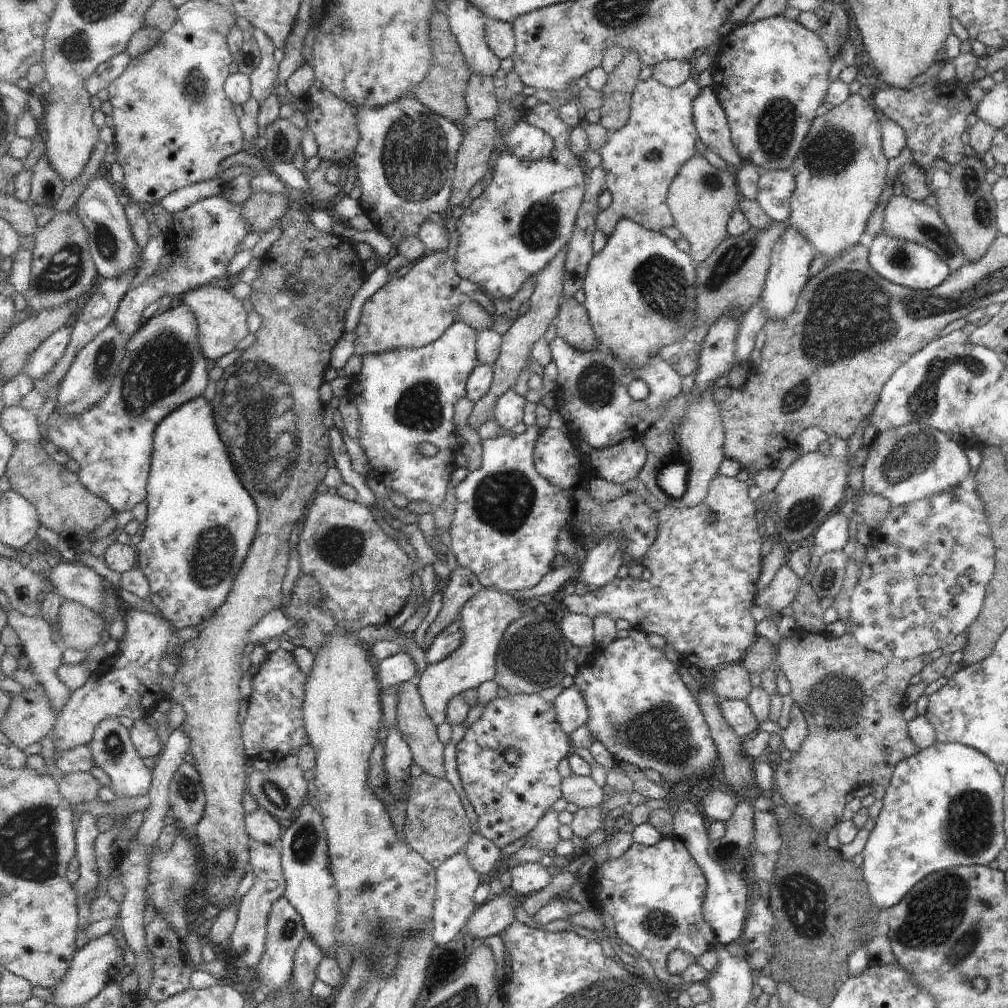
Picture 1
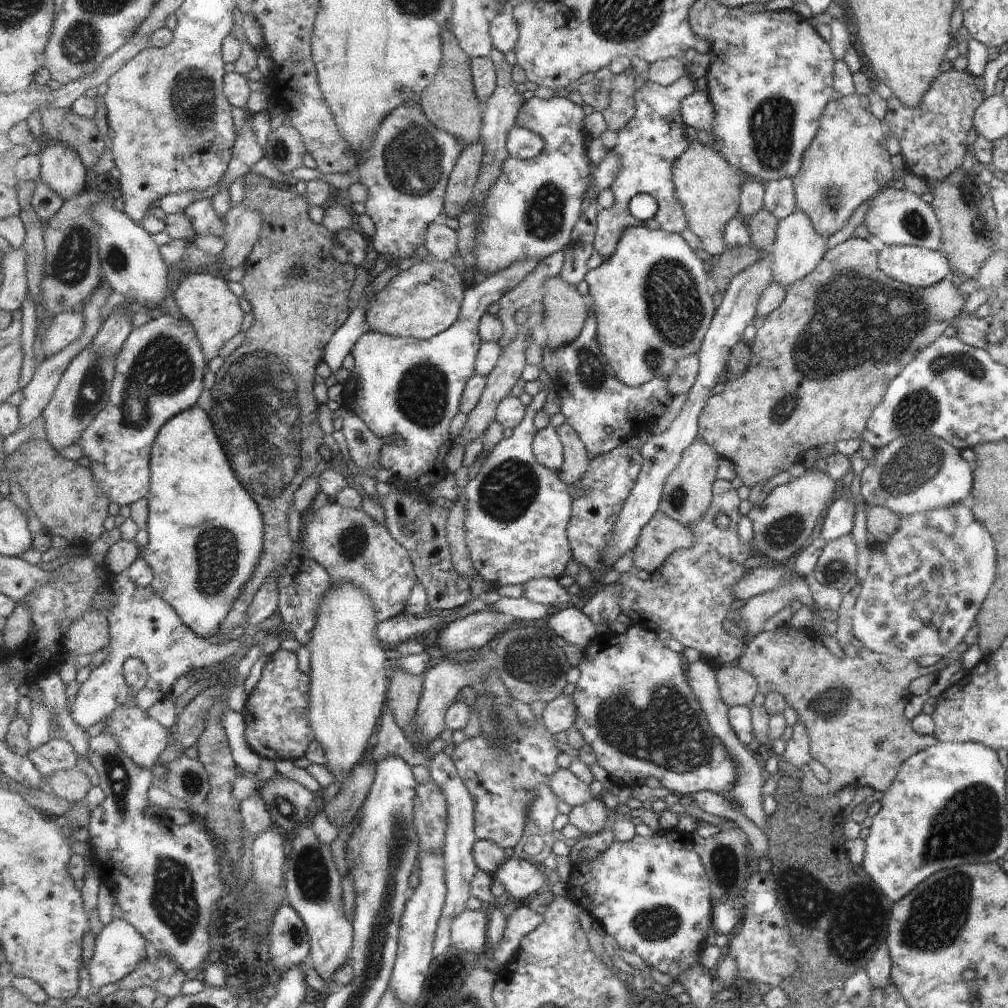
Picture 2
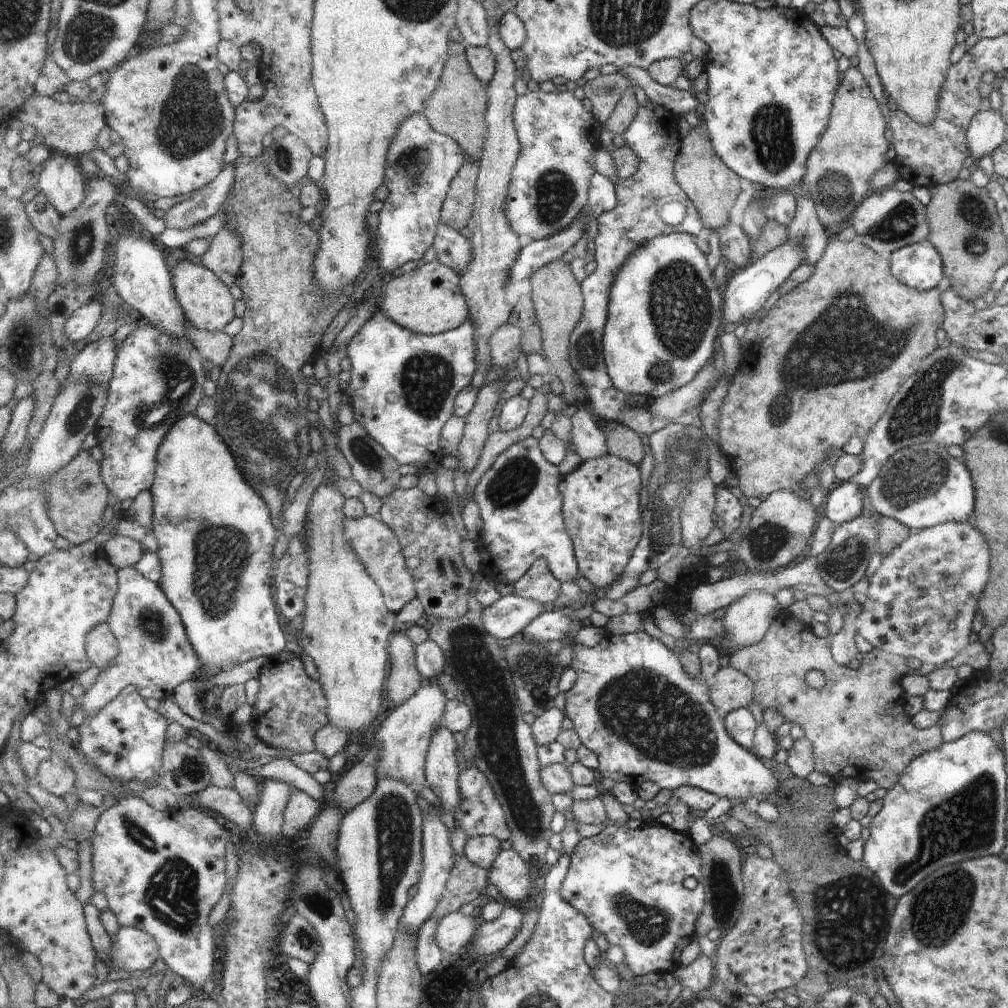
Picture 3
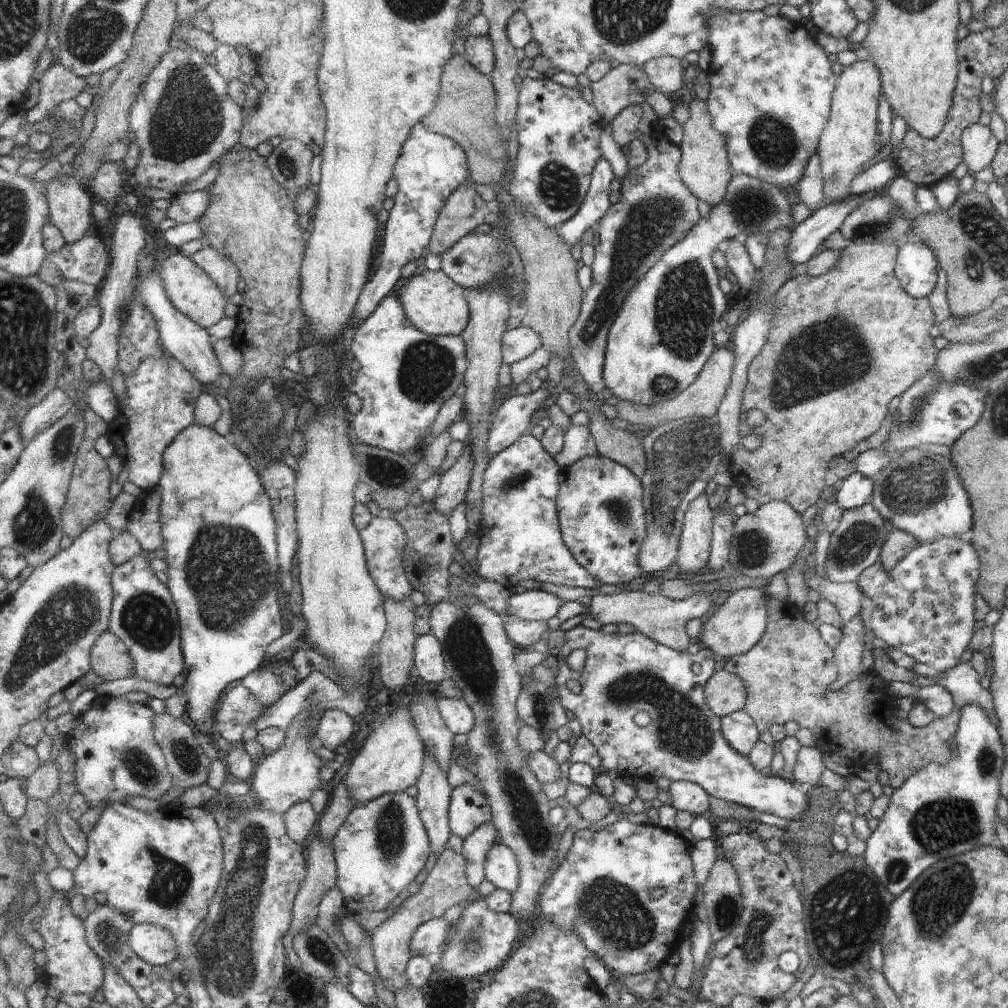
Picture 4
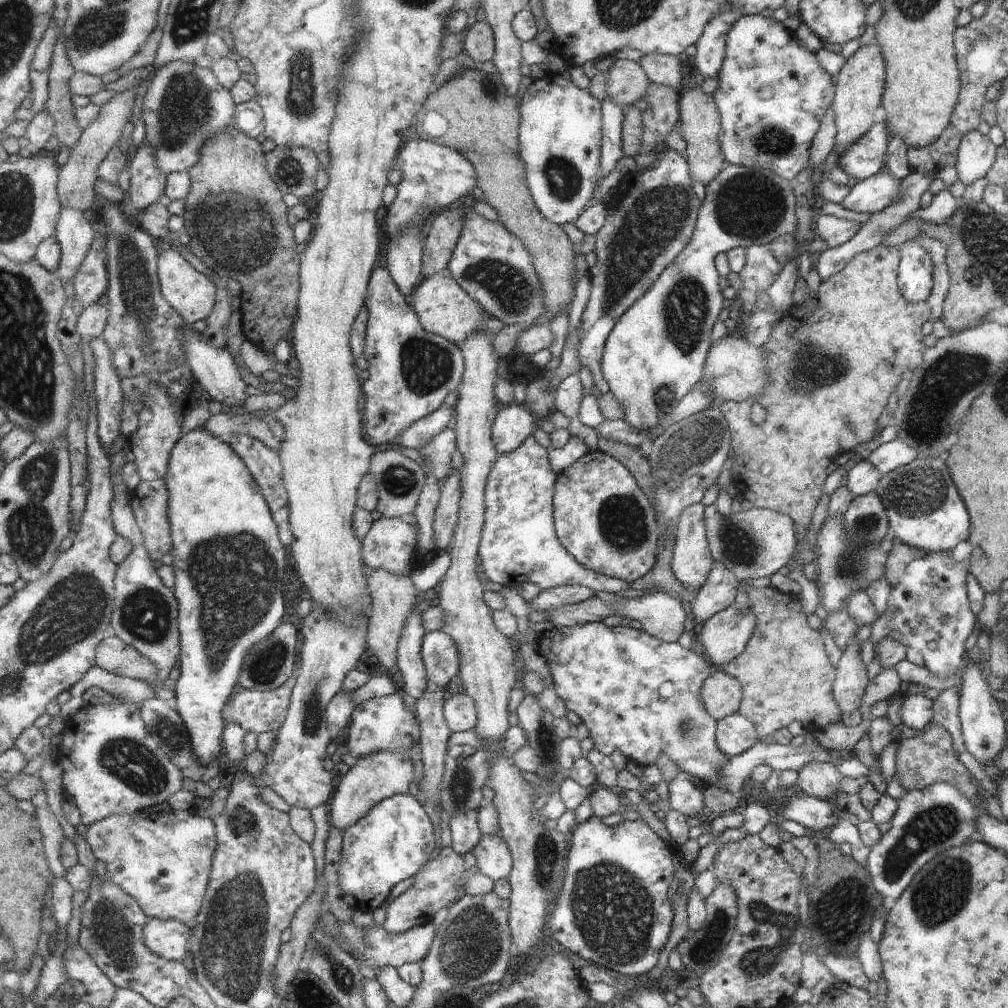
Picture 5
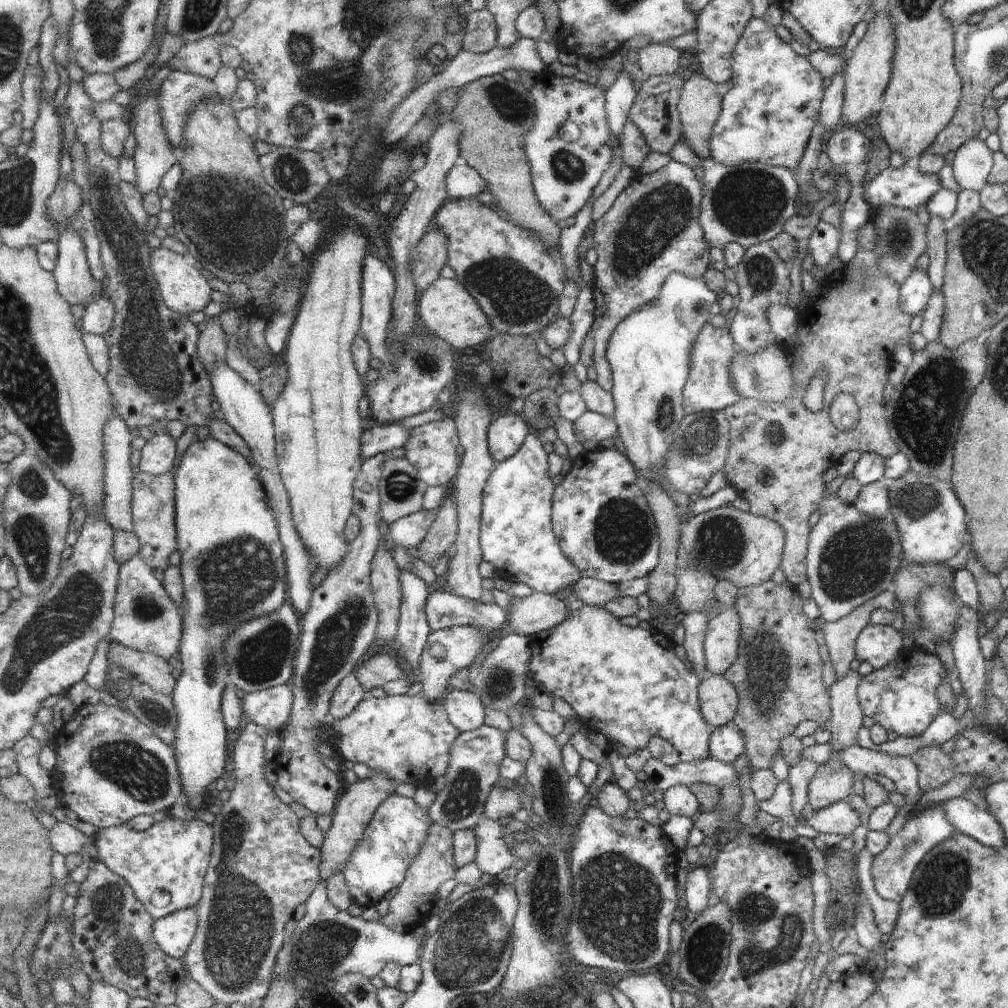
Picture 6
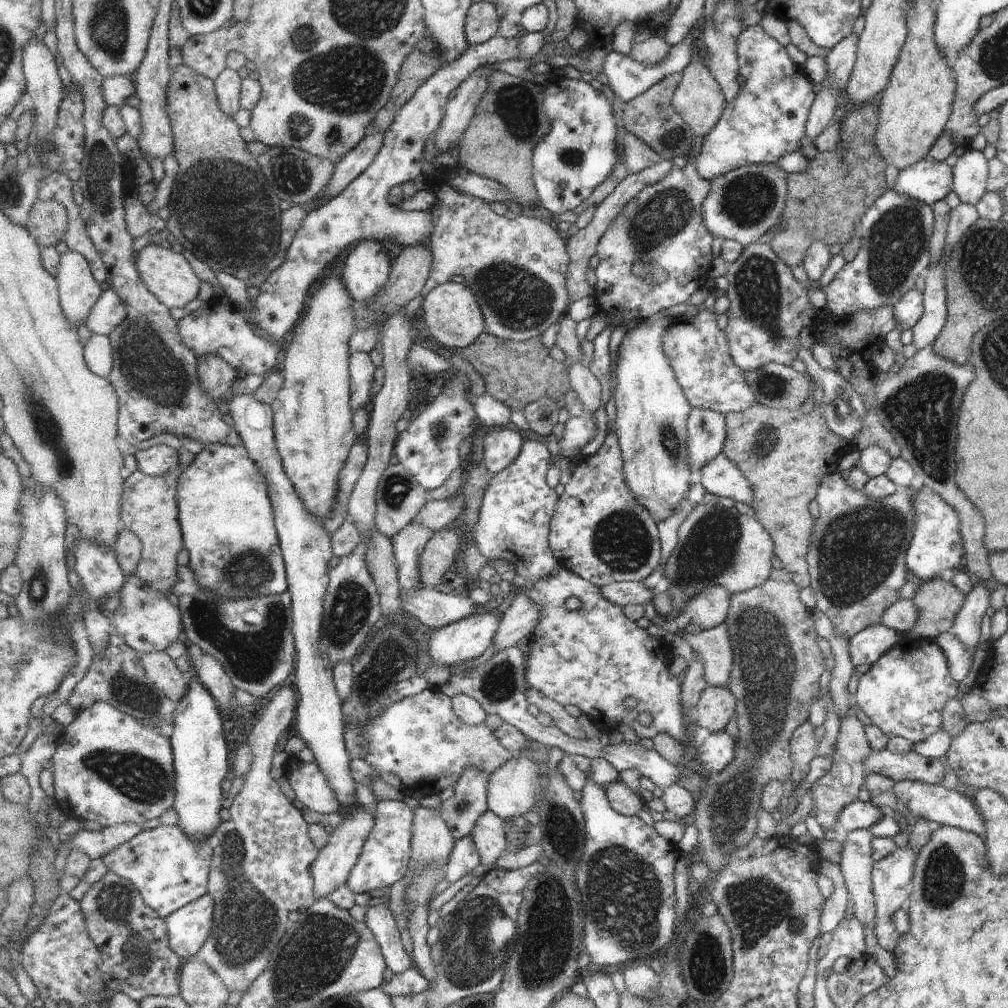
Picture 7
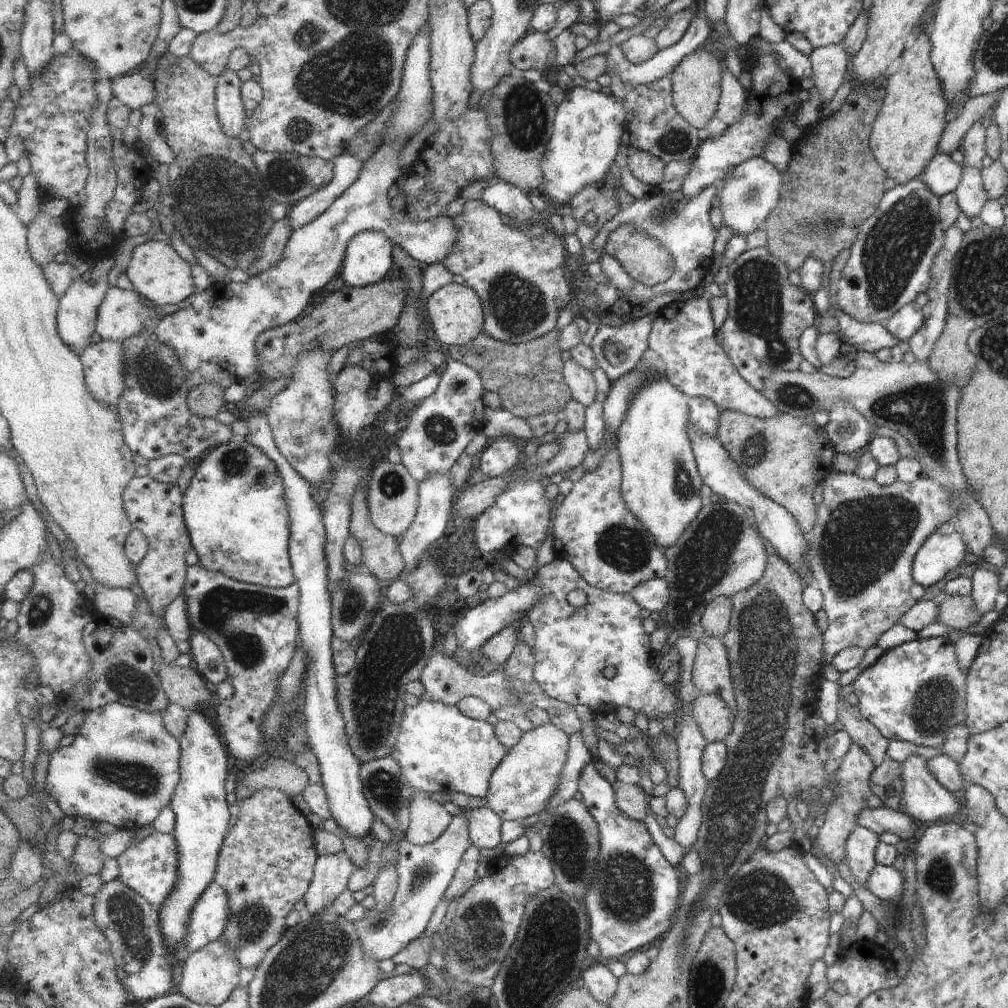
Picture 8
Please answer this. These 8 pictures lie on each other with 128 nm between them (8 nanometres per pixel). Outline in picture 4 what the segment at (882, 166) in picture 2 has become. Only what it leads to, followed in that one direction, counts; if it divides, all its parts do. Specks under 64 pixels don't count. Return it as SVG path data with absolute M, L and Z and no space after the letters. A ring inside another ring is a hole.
M856 59L847 66L837 68L836 84L831 93L830 115L819 135L815 151L821 166L822 194L826 202L848 198L849 182L861 172L861 166L871 162L879 152L876 116L881 94L879 72L870 59Z

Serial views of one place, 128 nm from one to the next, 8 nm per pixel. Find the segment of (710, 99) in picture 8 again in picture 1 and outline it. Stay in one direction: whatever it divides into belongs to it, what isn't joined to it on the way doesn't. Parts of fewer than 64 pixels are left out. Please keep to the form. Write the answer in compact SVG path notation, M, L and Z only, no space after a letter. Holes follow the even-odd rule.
M696 153L683 165L678 177L672 182L668 204L676 222L676 229L691 246L691 258L700 263L709 258L726 238L727 222L737 210L737 188L727 172L709 166L703 156Z

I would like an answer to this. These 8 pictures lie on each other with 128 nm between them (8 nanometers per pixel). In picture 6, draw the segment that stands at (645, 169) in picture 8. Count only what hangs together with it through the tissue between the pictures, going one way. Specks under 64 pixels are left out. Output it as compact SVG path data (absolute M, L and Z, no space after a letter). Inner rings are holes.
M627 121L621 137L621 160L631 169L639 168L650 152L651 148L641 128L635 122Z

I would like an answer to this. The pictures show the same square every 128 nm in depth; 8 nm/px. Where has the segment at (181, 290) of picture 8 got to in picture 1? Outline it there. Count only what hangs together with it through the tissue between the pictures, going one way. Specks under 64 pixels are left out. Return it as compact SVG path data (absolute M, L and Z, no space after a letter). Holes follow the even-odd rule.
M207 284L207 286L187 290L185 294L180 295L179 299L183 306L192 308L193 314L197 316L199 340L203 352L212 363L219 358L223 358L223 356L227 356L229 352L233 352L251 334L249 320L247 320L247 310L243 308L241 301L227 289Z

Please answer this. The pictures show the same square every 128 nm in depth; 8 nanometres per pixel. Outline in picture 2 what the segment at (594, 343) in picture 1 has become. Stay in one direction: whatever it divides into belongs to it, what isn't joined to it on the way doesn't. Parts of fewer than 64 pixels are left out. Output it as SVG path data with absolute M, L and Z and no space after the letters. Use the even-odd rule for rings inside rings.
M561 274L543 282L542 301L545 308L543 327L548 334L545 345L554 353L557 348L578 340L589 318L589 299L561 278Z

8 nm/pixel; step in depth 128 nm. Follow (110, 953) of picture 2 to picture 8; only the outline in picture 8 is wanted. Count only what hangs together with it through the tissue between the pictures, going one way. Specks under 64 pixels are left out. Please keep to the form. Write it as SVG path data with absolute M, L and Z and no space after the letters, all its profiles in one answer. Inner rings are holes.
M212 882L195 904L189 919L182 941L188 955L221 940L230 922L230 903L225 890Z

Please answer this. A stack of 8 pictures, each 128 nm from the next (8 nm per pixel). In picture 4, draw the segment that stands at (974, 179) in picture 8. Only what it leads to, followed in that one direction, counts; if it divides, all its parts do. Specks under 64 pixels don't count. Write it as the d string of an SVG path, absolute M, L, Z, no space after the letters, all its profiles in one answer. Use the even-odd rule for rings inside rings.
M978 123L963 129L960 143L963 151L962 161L967 167L968 174L972 176L989 166L998 145L988 126Z

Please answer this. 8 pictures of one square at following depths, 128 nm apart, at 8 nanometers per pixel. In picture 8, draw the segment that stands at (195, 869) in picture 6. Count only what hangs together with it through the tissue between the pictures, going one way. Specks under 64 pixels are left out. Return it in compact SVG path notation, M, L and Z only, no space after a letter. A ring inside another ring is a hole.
M173 832L169 834L148 833L117 861L120 867L119 877L158 910L161 910L168 902L180 884L180 848Z

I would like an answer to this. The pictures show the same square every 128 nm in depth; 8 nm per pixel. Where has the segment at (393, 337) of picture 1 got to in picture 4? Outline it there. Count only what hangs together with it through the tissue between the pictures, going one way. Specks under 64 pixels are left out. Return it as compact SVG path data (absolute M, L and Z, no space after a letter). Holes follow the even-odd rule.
M442 268L438 271L421 269L418 274L403 281L395 294L403 304L411 324L429 335L459 336L470 324L471 310L466 299L467 290L449 278Z

